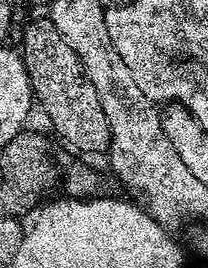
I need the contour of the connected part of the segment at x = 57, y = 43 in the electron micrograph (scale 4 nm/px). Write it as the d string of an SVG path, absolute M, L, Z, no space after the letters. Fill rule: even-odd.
M45 17L27 24L19 50L33 98L45 110L54 133L77 151L108 152L109 122L103 113L103 105L99 105L99 93L81 70L81 58L67 41L63 41L55 25Z

